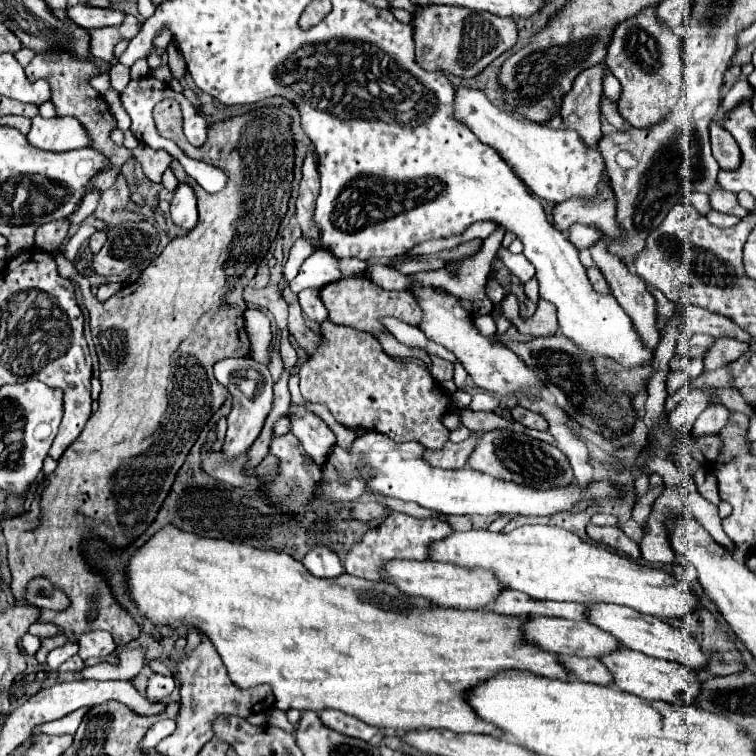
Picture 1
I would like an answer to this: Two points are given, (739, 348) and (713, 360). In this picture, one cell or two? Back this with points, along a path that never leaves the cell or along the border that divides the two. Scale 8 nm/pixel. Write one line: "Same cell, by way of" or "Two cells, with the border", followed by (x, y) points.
Same cell, by way of (715, 351)

